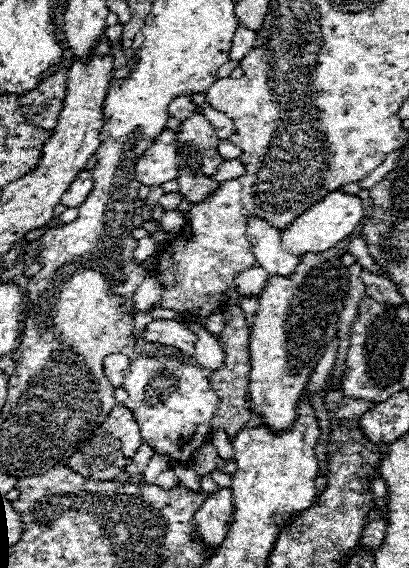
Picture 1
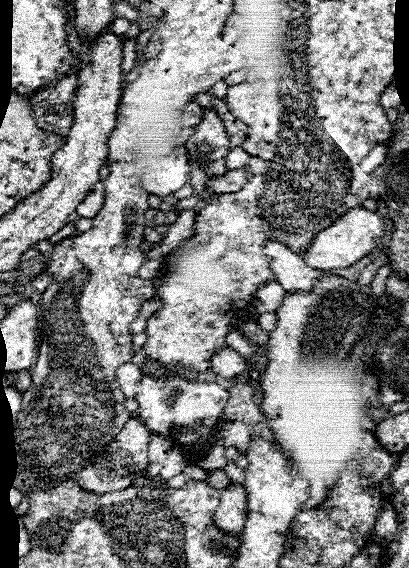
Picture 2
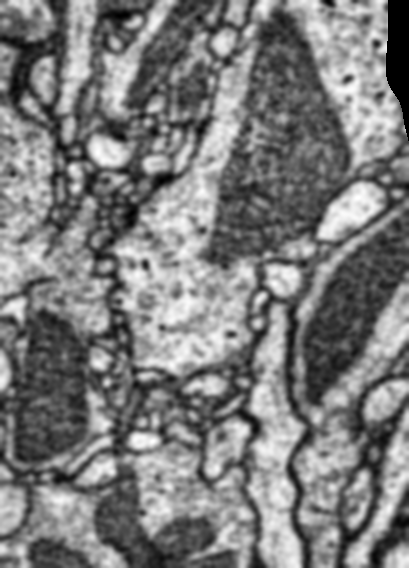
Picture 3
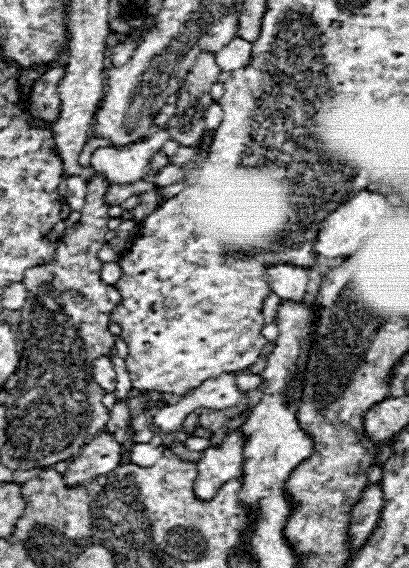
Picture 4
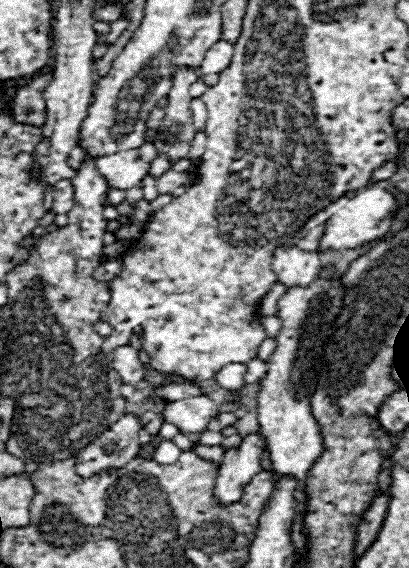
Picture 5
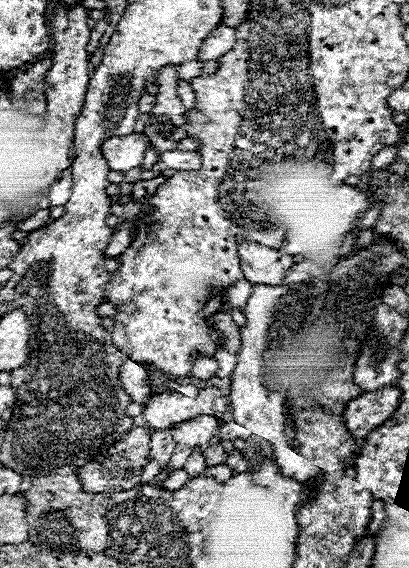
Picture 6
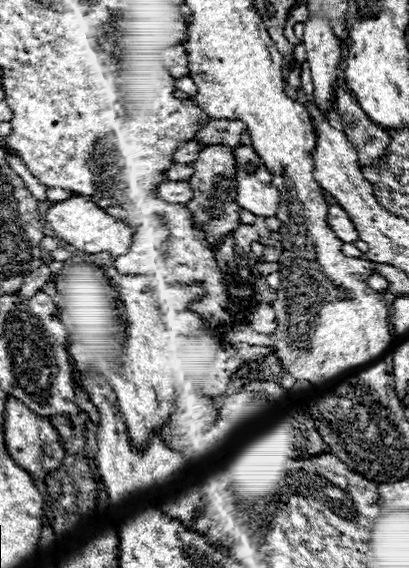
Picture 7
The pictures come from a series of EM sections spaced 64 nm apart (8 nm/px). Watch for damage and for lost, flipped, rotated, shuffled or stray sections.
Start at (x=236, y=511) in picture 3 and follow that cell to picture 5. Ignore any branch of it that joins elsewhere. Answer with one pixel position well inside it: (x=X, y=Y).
(x=103, y=550)

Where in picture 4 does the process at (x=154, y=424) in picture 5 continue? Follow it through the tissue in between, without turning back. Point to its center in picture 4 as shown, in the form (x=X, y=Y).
(x=119, y=414)

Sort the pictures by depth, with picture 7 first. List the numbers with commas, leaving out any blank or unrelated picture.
7, 1, 2, 6, 5, 4, 3

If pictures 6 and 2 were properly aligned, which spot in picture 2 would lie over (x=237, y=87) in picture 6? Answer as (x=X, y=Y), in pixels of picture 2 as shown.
(x=268, y=99)

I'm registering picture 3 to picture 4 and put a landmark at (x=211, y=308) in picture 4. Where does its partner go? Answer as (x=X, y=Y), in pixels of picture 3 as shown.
(x=205, y=296)

